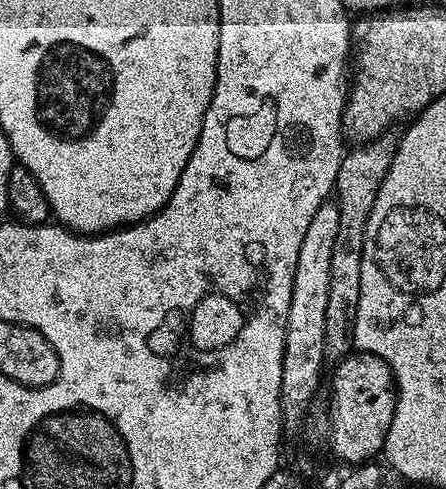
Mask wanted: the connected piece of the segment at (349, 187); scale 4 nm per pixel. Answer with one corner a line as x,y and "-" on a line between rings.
388,131
374,141
356,144
352,151
344,152
343,162
337,171
333,190
334,200
339,206
339,228
337,240
333,243
333,256
329,262
329,307
325,307
325,358
328,362
338,363
356,348
355,320
357,303
361,303
361,267
363,266
363,244
365,227
369,223
369,214
373,203
377,203
377,191
387,178
391,169
395,148
399,137

